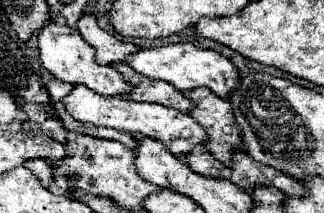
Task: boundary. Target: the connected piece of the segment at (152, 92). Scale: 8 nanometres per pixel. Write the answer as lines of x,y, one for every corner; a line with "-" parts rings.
112,64
118,72
122,72
122,78
126,78
126,82
132,84
130,94
126,94
126,98
136,100
136,102
156,102
162,106
170,106
182,112
188,112
194,108
194,102
190,98
186,98
184,94
178,94
178,90
174,90
174,86
170,86
168,82
154,82
138,72
134,72
128,64

